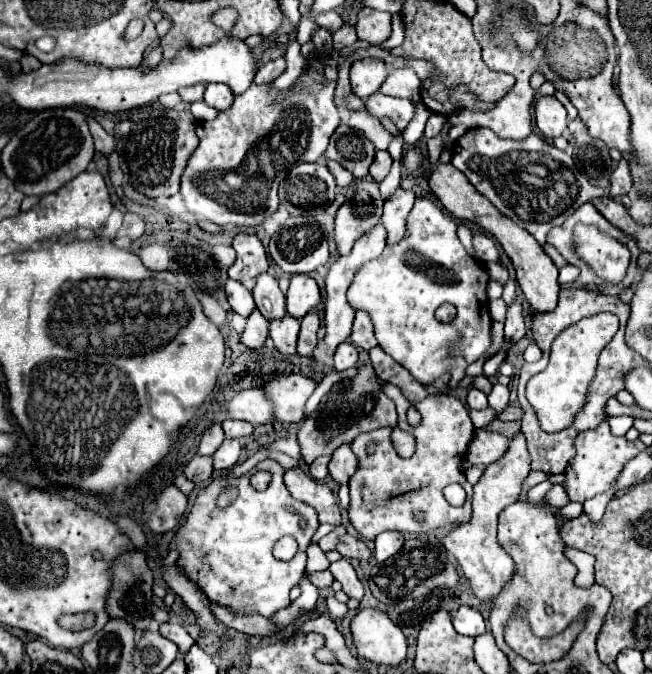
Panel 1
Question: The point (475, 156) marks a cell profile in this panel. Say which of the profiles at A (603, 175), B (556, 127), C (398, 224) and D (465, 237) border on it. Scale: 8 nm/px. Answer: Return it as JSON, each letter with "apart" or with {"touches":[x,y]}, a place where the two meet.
{"A":{"touches":[584,175]},"B":{"touches":[544,137]},"C":"apart","D":"apart"}

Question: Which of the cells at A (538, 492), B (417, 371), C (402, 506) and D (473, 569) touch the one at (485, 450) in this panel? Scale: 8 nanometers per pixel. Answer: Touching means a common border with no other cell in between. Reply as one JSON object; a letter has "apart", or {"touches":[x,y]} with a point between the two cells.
{"A":"apart","B":"apart","C":{"touches":[468,445]},"D":{"touches":[500,457]}}

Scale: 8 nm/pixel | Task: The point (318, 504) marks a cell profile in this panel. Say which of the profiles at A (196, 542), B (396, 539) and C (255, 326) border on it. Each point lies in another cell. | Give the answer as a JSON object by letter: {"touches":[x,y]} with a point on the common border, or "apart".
{"A":{"touches":[298,499]},"B":"apart","C":"apart"}

